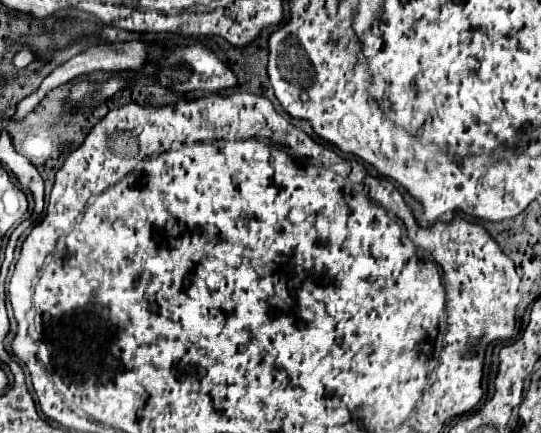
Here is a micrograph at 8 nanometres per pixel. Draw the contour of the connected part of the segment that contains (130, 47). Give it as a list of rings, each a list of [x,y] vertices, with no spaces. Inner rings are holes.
[[[141,41],[119,43],[119,45],[95,45],[95,47],[89,47],[87,51],[83,51],[83,53],[79,53],[79,55],[71,57],[69,61],[65,61],[63,65],[59,65],[53,73],[49,73],[49,75],[43,79],[41,87],[39,87],[33,95],[25,97],[25,99],[19,103],[19,107],[17,107],[17,119],[21,119],[21,117],[25,117],[27,113],[31,113],[31,111],[41,103],[41,99],[45,97],[47,91],[51,91],[53,87],[59,87],[59,85],[63,85],[63,83],[69,83],[69,81],[75,79],[75,77],[81,77],[81,75],[85,75],[85,73],[99,71],[99,69],[109,72],[121,72],[135,71],[135,69],[143,67],[145,57],[147,57],[147,47],[149,47],[149,45],[147,45],[147,43],[141,43]]]

